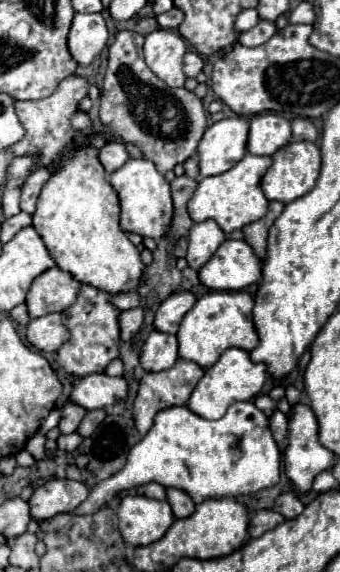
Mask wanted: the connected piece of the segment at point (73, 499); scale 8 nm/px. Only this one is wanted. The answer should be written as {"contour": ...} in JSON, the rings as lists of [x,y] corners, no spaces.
{"contour":[[[53,479],[41,487],[35,489],[31,503],[31,515],[37,521],[51,519],[59,513],[71,513],[77,509],[79,503],[83,503],[89,495],[89,489],[81,481],[73,479]]]}

